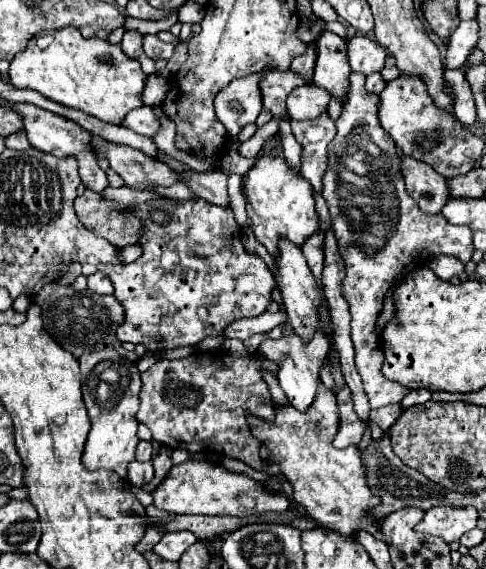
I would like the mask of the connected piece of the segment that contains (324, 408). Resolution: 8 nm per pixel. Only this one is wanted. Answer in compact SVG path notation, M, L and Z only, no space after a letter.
M321 385L317 401L309 407L309 413L297 413L287 405L277 409L273 423L253 421L253 435L263 441L271 459L281 465L281 473L293 487L293 501L299 503L319 527L333 529L345 537L353 537L357 531L367 531L389 545L389 539L379 531L381 519L371 513L371 509L381 503L381 497L373 495L367 485L367 467L359 449L333 447L337 427L339 409L335 393Z

